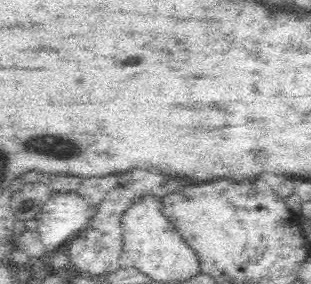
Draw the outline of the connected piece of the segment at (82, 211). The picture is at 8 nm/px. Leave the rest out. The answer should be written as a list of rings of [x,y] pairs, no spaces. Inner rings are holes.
[[[55,192],[51,198],[41,207],[36,216],[38,222],[37,232],[39,239],[48,252],[55,252],[60,245],[68,243],[74,236],[79,235],[86,228],[91,217],[88,212],[89,205],[86,200],[78,195],[78,192]]]

